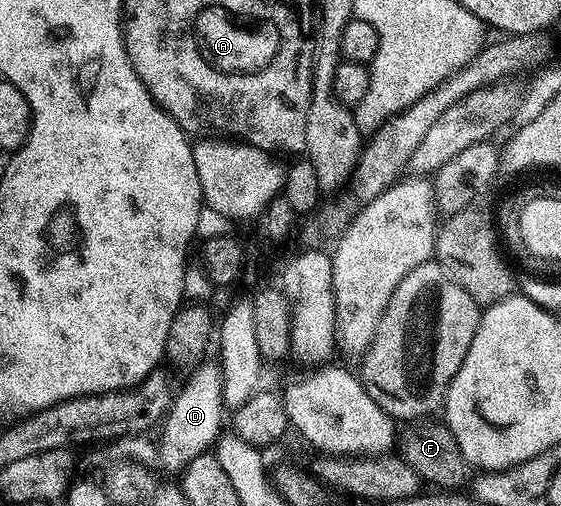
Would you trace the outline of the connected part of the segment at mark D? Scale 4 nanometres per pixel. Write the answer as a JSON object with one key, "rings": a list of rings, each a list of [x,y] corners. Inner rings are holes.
{"rings":[[[215,361],[202,363],[195,365],[200,367],[193,368],[183,387],[181,383],[176,390],[175,400],[161,424],[163,440],[158,440],[157,443],[157,459],[168,472],[175,471],[171,473],[182,472],[193,461],[193,457],[208,454],[216,446],[216,440],[224,430],[223,369]]]}

